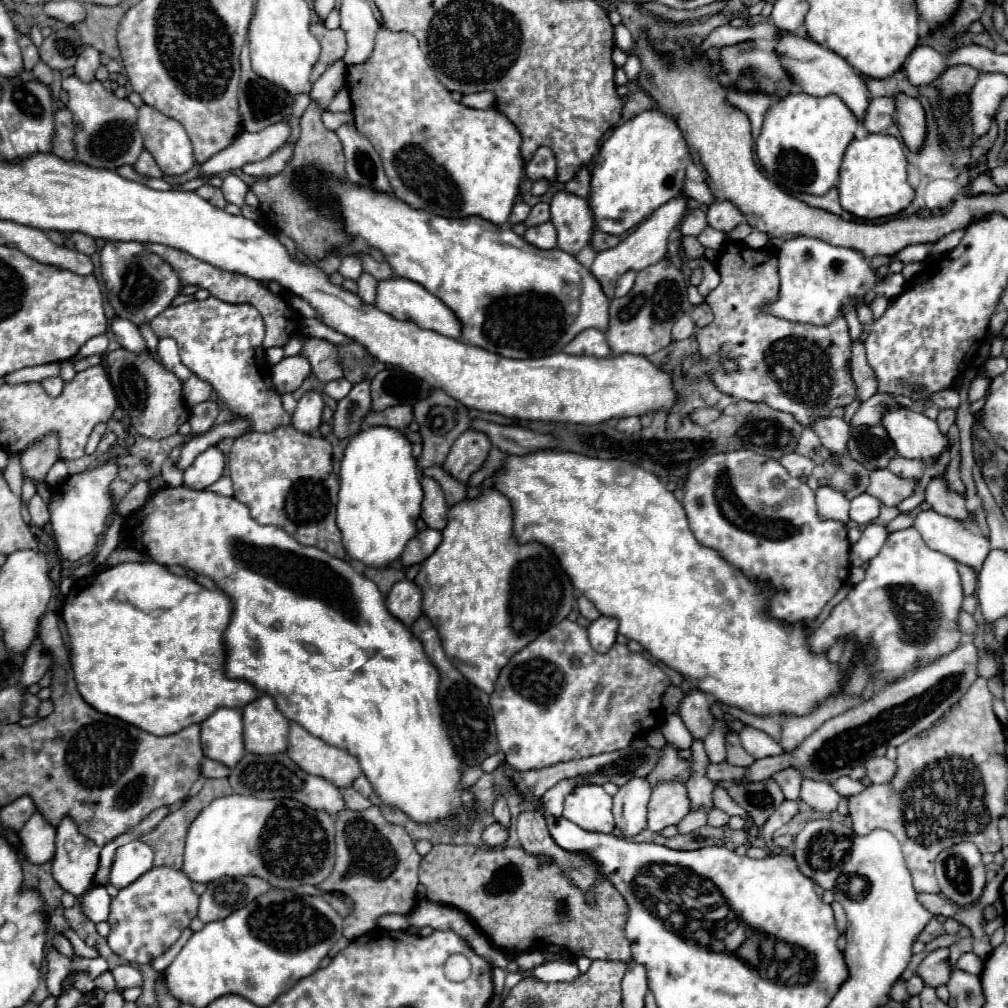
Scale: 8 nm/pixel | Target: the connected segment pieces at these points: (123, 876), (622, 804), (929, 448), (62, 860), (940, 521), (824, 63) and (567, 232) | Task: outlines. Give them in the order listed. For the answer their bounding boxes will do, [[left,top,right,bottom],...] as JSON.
[[110,840,154,890],[614,778,652,836],[882,408,948,462],[52,818,100,896],[914,510,990,570],[776,34,868,120],[550,190,594,254]]

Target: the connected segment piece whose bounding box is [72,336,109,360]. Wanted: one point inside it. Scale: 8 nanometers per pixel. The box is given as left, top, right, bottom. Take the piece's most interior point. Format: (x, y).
(98, 345)

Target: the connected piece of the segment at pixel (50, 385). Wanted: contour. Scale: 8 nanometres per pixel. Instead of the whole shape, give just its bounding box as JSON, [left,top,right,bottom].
[40,376,64,396]

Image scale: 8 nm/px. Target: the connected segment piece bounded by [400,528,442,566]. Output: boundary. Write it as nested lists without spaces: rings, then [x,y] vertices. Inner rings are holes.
[[[426,528],[422,532],[418,532],[404,548],[402,556],[400,556],[400,562],[404,566],[412,566],[412,564],[420,564],[424,562],[440,544],[442,540],[442,534],[438,530],[432,530],[432,528]]]

